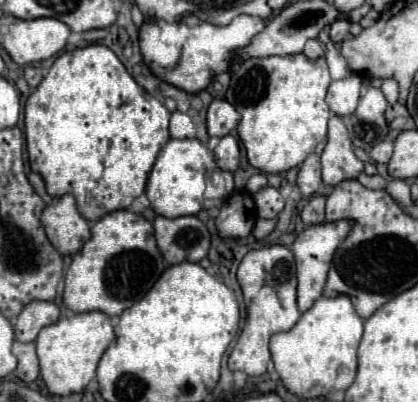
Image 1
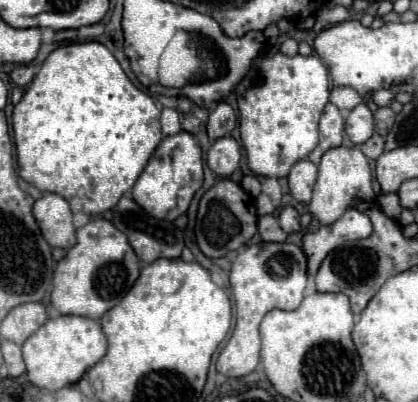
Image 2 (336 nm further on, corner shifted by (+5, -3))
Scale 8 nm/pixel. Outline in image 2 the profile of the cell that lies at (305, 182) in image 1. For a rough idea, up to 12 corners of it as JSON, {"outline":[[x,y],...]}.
{"outline":[[298,161],[288,175],[290,195],[310,203],[318,167]]}

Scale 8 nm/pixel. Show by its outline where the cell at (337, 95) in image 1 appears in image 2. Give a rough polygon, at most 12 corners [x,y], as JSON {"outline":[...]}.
{"outline":[[328,103],[320,119],[320,143],[310,153],[320,163],[326,149],[342,145],[344,119]]}

